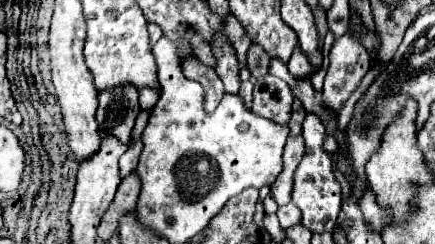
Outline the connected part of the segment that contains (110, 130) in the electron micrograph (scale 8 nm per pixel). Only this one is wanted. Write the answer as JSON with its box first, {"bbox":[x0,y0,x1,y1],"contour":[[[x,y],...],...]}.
{"bbox":[96,86,140,144],"contour":[[[122,86],[118,90],[98,94],[100,106],[96,112],[96,120],[104,136],[114,136],[122,144],[128,144],[130,132],[134,128],[134,120],[140,112],[138,106],[138,90],[134,86]]]}

